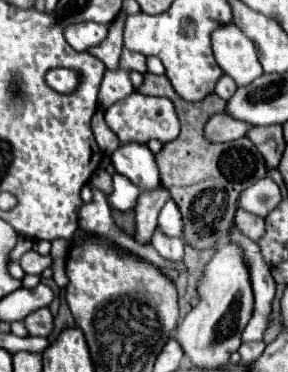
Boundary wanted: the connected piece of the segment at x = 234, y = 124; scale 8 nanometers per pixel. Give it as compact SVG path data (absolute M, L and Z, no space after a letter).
M216 114L208 120L204 132L210 142L232 142L248 134L248 130L254 128L242 120L230 118L230 114Z

